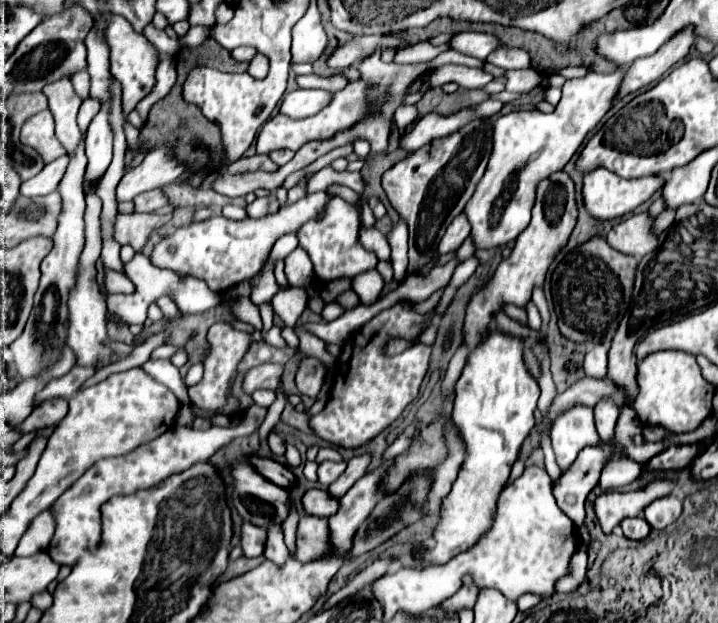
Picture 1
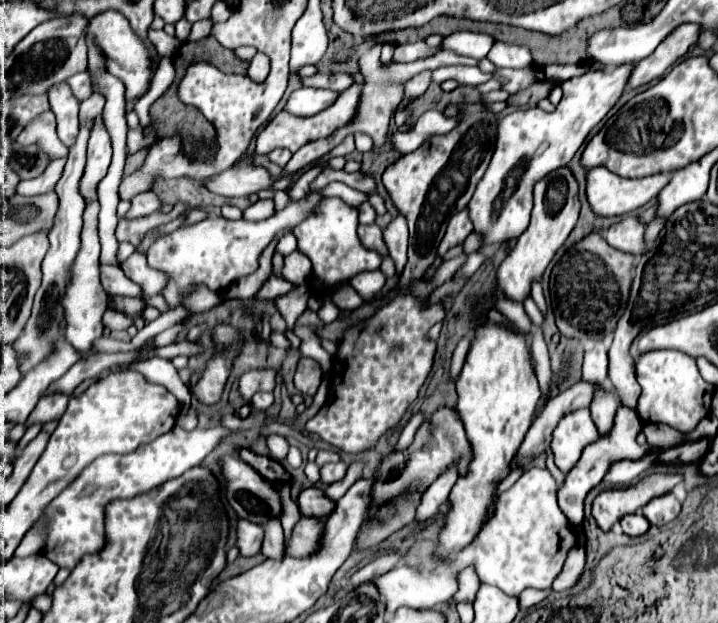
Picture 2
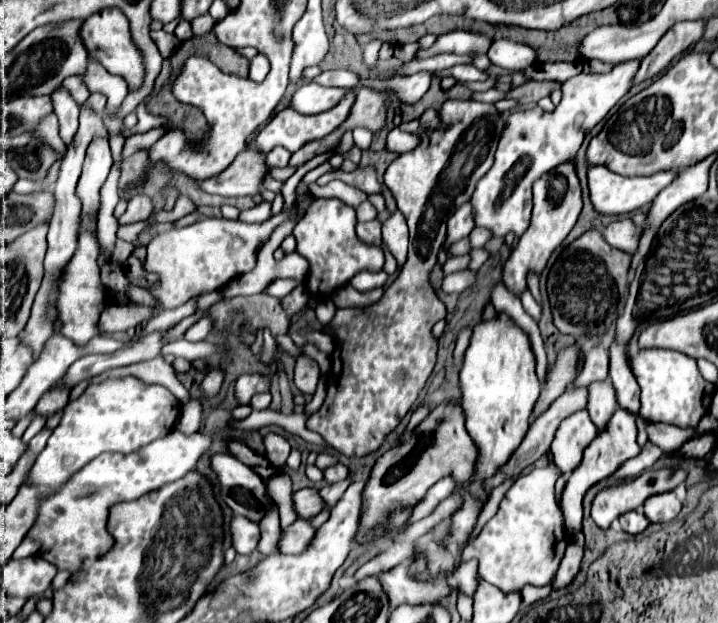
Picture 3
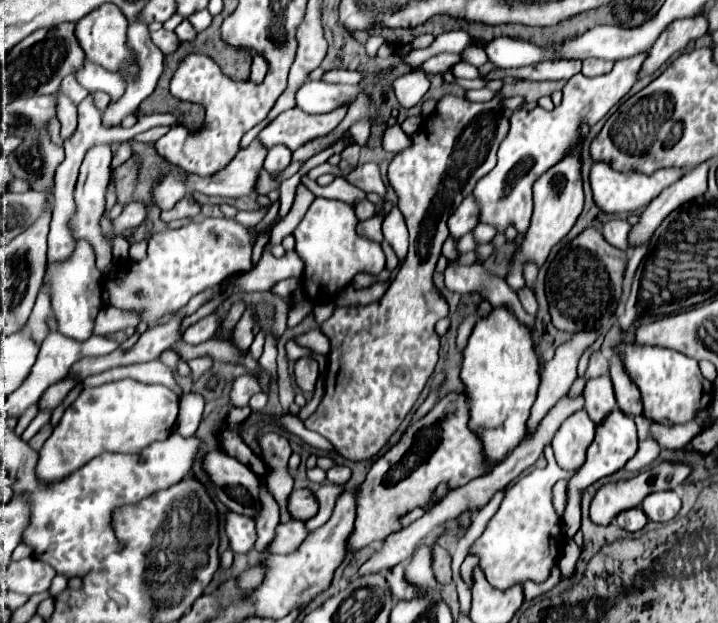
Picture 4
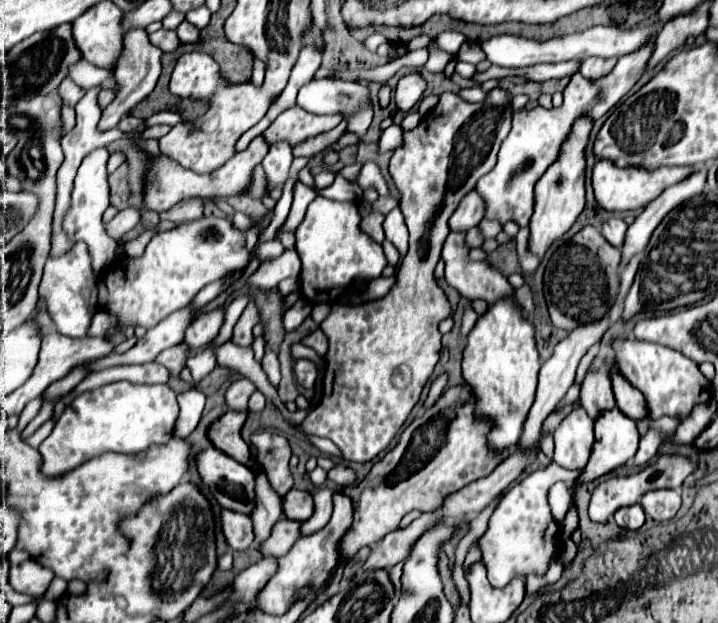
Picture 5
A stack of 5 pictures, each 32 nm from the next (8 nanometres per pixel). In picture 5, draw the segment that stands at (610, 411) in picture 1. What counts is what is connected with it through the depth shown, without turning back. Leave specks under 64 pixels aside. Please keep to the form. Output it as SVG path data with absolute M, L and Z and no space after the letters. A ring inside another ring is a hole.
M588 368L580 386L580 406L588 412L588 416L598 416L602 408L614 408L614 392L610 378L604 374L604 370L592 370Z

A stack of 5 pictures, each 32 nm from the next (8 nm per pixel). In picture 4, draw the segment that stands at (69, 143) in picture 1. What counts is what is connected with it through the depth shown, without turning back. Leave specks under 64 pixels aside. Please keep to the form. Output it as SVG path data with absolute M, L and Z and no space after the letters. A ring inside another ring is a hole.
M58 94L58 120L62 124L60 136L68 138L76 130L76 104L72 104L62 94Z

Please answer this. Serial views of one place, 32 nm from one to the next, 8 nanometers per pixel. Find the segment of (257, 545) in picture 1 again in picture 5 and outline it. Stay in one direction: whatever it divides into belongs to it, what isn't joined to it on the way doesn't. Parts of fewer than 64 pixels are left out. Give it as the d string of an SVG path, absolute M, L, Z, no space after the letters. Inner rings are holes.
M224 508L220 512L220 522L222 522L222 532L226 536L226 542L232 550L250 548L250 544L254 542L254 530L252 530L252 522L248 520L246 514Z

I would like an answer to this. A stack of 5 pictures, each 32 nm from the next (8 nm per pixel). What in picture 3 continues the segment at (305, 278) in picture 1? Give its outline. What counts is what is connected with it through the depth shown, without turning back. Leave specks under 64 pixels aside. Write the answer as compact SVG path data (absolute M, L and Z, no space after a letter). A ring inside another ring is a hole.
M290 252L282 260L276 260L276 262L278 264L274 264L274 280L294 278L298 282L304 282L308 274L308 262L298 252Z

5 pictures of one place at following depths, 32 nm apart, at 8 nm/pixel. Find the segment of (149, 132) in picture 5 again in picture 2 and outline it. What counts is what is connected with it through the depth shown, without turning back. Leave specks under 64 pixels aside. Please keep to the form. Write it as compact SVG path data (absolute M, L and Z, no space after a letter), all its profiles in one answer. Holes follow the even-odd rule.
M128 129L127 133L127 152L126 155L130 156L143 148L149 148L156 140L154 134L145 136L139 129Z

